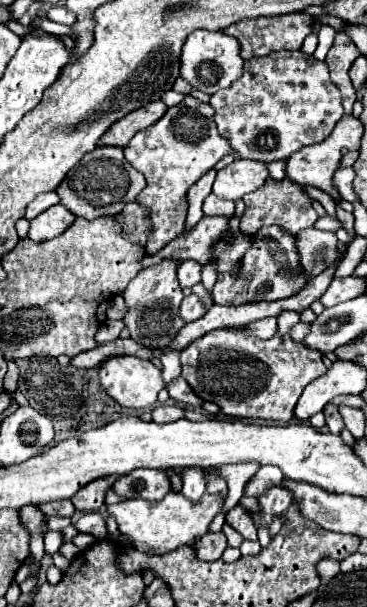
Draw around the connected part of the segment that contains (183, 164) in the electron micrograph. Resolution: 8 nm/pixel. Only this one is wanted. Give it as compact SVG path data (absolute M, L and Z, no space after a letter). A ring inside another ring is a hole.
M188 94L178 106L166 110L154 126L140 130L124 148L126 160L146 178L146 188L138 194L138 202L150 210L150 220L154 226L148 240L148 254L156 254L184 232L188 188L198 182L202 174L212 170L222 156L232 154L226 138L218 134L212 116L214 108L210 104L204 104Z

